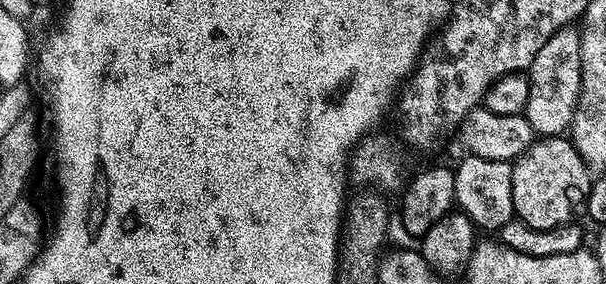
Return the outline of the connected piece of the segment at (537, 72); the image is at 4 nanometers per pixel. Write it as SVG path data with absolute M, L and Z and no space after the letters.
M576 25L564 26L539 52L527 71L529 96L524 115L541 136L561 136L573 125L581 96L581 32Z

